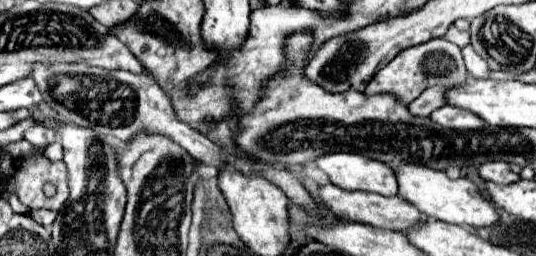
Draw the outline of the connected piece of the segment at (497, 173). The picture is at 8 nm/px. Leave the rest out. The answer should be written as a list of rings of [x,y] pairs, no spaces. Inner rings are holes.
[[[500,160],[486,162],[484,166],[478,168],[478,172],[480,172],[480,176],[484,180],[494,182],[494,184],[512,184],[512,182],[518,182],[520,180],[520,176],[510,170],[510,164],[500,162]]]

